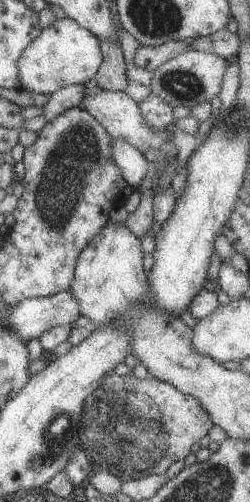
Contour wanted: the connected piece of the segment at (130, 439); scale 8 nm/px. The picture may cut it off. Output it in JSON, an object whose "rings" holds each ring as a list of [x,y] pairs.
{"rings":[[[114,372],[106,373],[100,387],[85,400],[79,424],[80,448],[96,459],[93,466],[112,472],[122,481],[170,474],[190,455],[192,445],[204,438],[213,427],[212,419],[198,397],[184,394],[174,385],[152,377],[142,381],[134,375],[120,377]]]}

